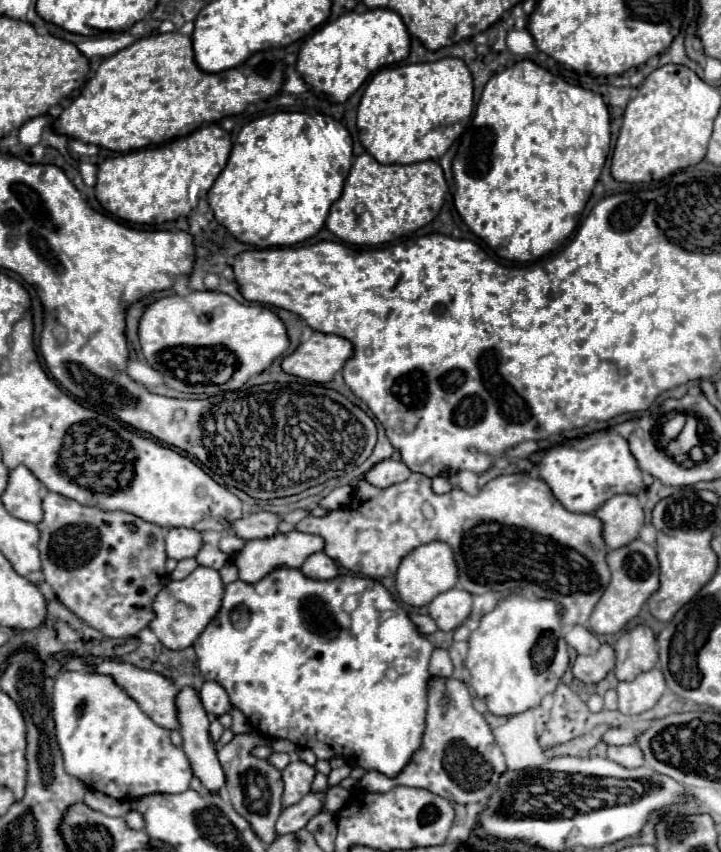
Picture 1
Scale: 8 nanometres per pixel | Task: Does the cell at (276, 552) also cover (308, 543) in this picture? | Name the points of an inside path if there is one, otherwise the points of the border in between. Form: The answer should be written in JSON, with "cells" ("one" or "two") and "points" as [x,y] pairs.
{"cells":"one","points":[[291,548]]}

